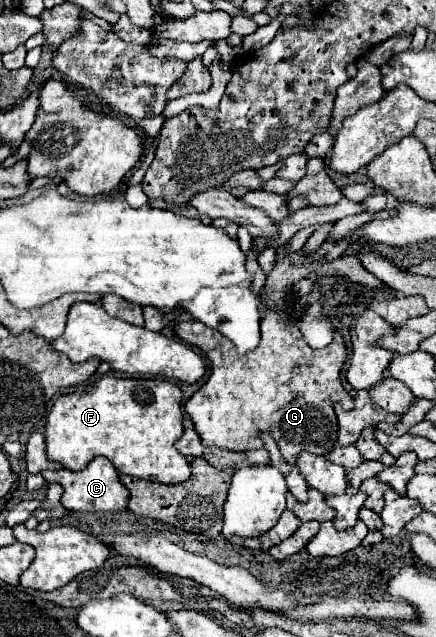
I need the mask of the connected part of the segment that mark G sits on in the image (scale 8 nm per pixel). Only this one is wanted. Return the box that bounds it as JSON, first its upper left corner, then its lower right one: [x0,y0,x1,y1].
[175,305,353,463]

